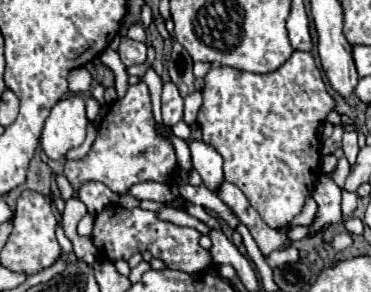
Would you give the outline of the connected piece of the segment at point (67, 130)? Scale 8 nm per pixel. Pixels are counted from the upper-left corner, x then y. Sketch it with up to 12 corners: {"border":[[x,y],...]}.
{"border":[[80,95],[60,99],[40,147],[50,159],[82,145],[88,119]]}

